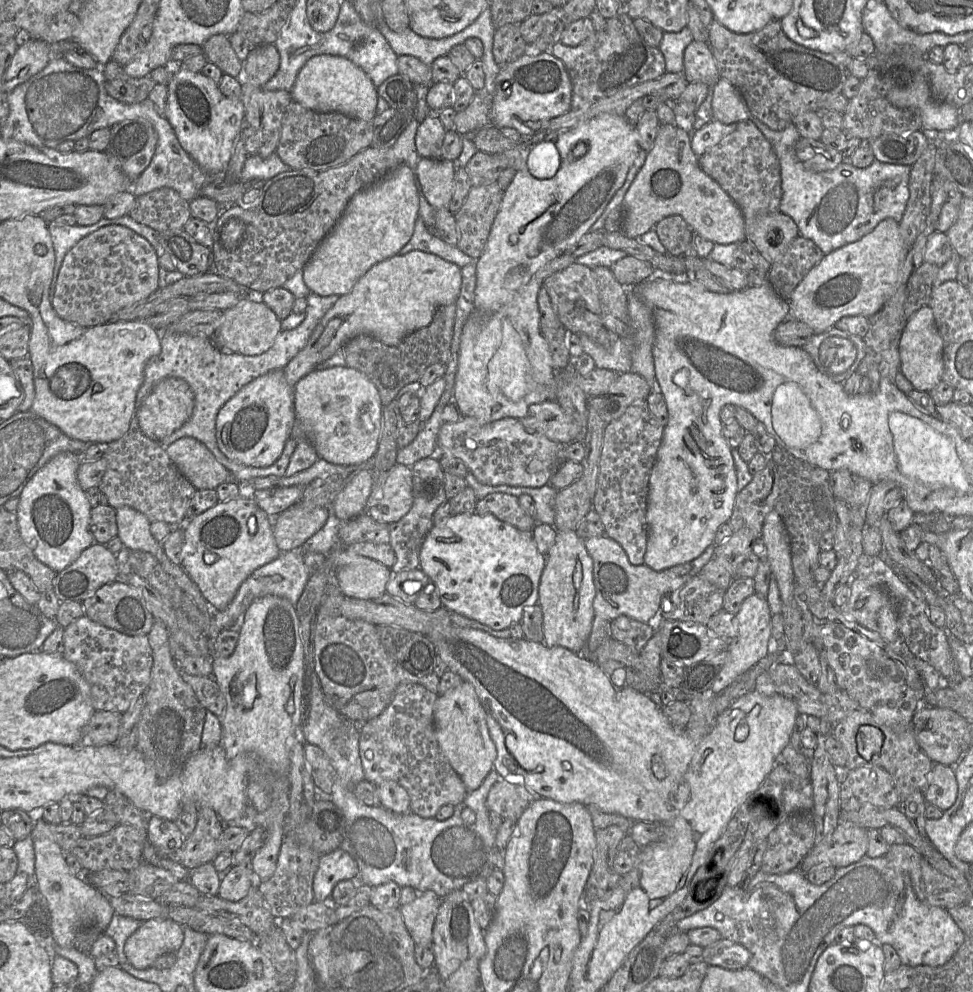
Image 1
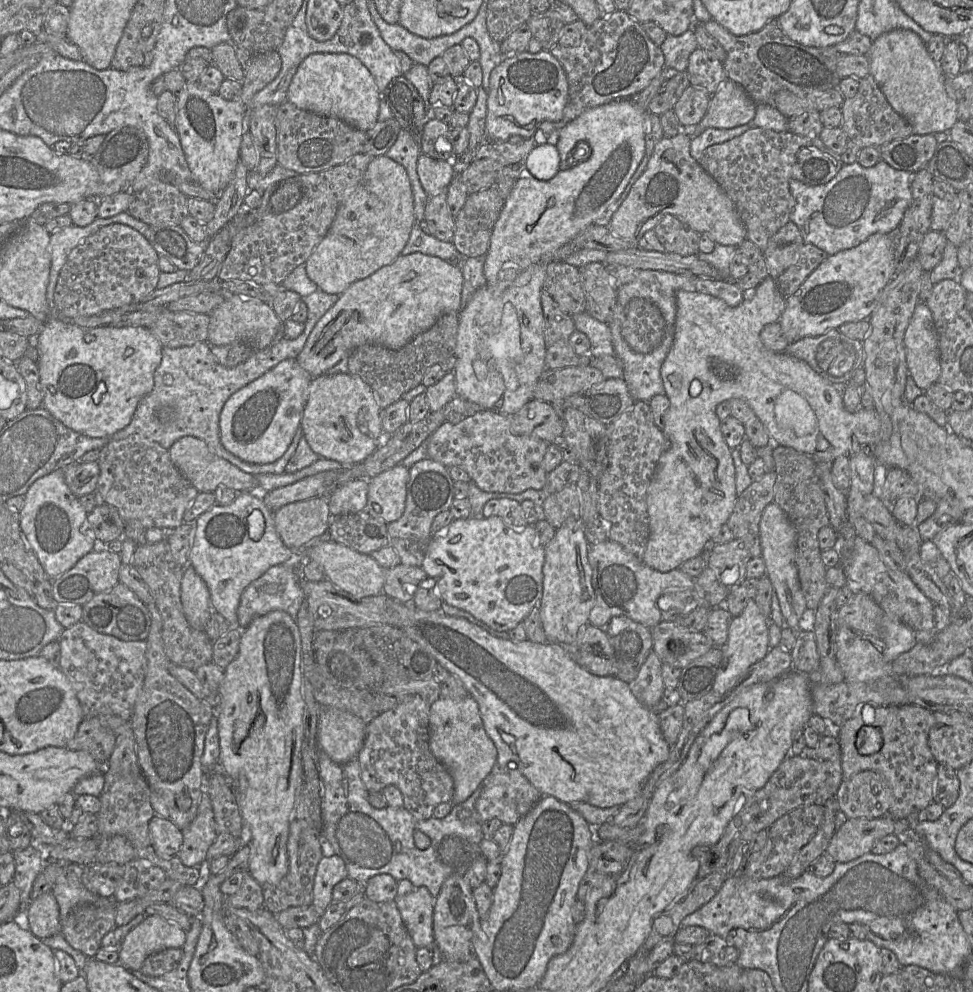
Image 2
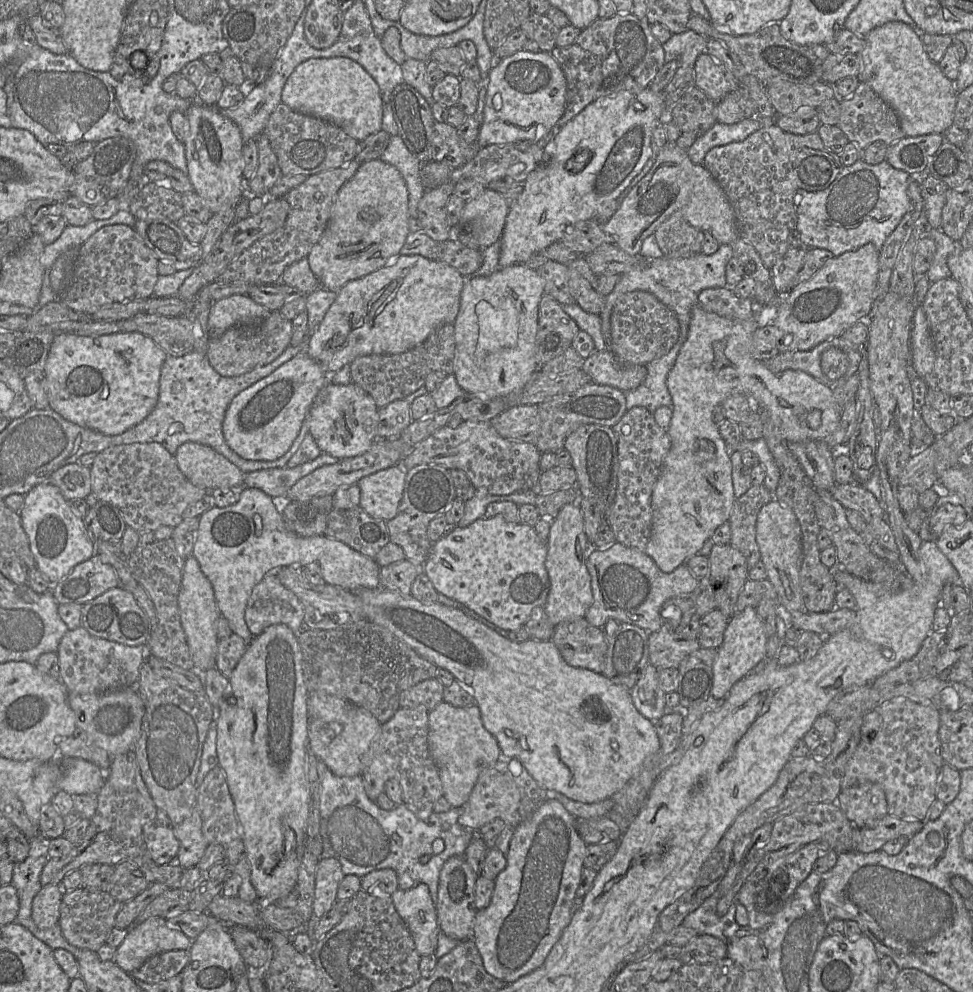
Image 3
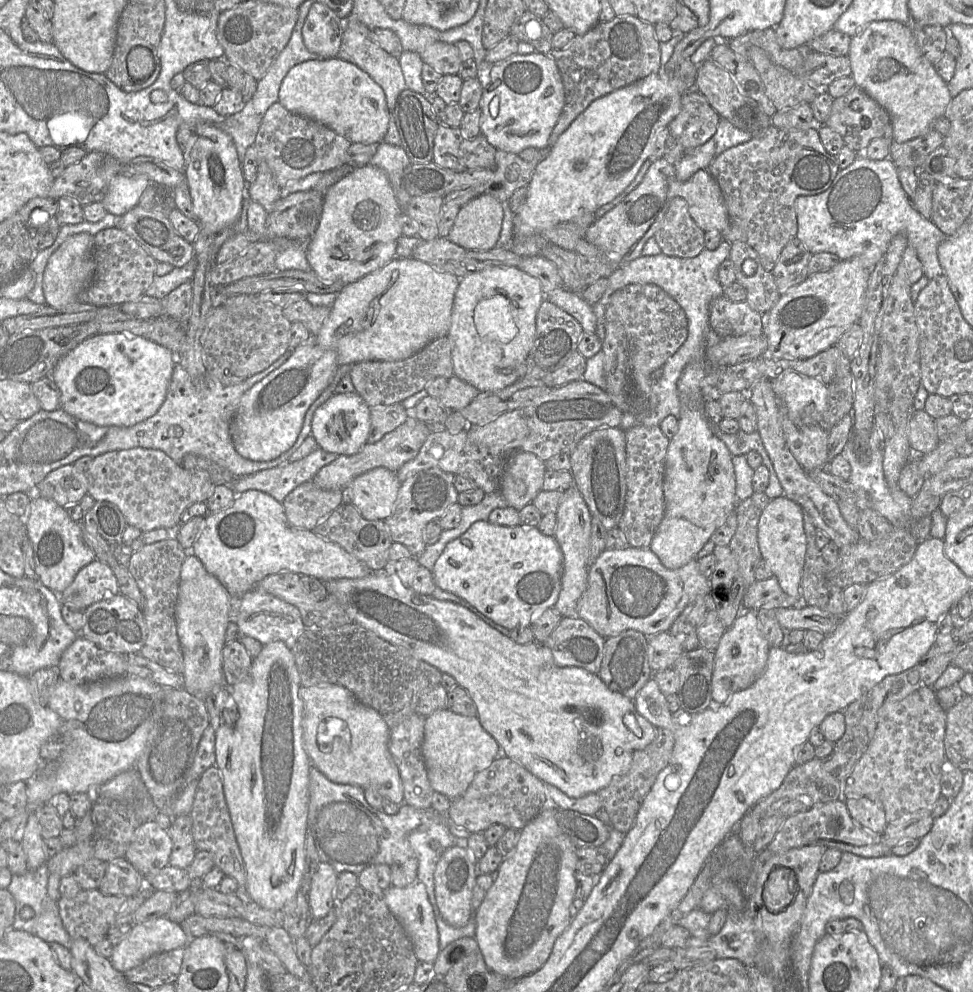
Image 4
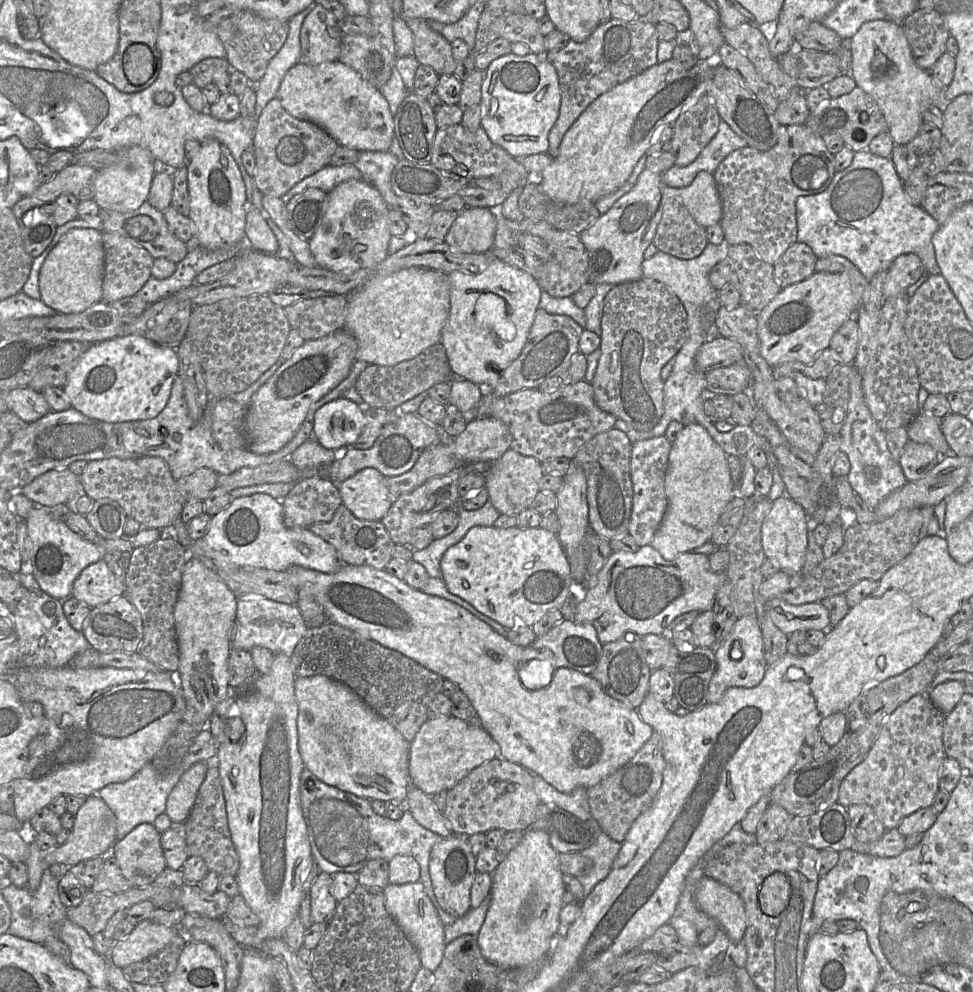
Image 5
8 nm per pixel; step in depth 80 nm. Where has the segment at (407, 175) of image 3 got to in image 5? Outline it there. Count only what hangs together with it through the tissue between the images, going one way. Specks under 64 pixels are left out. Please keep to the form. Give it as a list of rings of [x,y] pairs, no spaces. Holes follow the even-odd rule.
[[[360,151],[354,163],[362,179],[375,187],[389,206],[394,205],[397,195],[391,188],[391,174],[400,159],[390,151]]]

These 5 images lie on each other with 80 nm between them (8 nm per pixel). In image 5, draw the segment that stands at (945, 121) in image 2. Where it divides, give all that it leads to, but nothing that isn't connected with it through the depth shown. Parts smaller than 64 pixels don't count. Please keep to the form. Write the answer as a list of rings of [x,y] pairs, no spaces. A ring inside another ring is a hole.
[[[878,19],[867,21],[849,40],[849,47],[852,52],[851,75],[856,85],[879,106],[895,145],[907,145],[916,137],[926,108],[935,105],[944,112],[951,102],[945,98],[944,89],[933,83],[930,72],[916,65],[901,23]]]

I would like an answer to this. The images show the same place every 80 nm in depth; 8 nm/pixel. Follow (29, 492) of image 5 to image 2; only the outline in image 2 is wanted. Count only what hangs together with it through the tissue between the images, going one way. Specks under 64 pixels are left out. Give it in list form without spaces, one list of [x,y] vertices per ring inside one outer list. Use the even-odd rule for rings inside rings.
[[[75,462],[63,468],[65,482],[69,490],[77,497],[97,491],[100,467],[95,462]]]

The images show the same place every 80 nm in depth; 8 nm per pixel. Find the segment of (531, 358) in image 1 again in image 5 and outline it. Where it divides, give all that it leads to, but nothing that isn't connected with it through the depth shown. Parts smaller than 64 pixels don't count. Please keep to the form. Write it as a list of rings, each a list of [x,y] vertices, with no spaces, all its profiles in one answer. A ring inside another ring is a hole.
[[[498,258],[489,263],[481,273],[466,274],[453,271],[449,273],[449,278],[450,310],[442,329],[441,343],[446,350],[452,376],[466,379],[480,387],[493,386],[498,382],[500,372],[520,355],[539,308],[542,289],[530,274]]]

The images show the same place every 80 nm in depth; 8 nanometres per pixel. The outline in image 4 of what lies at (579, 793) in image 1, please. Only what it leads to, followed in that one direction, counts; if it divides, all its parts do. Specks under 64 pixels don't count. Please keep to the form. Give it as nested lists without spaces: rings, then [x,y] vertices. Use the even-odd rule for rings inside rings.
[[[372,572],[369,575],[358,579],[335,579],[322,581],[328,594],[334,595],[345,609],[352,623],[358,624],[387,642],[406,648],[414,657],[425,661],[439,669],[442,673],[451,675],[459,686],[464,688],[477,709],[477,718],[481,726],[488,732],[502,749],[502,756],[508,757],[526,768],[532,775],[544,783],[558,788],[561,792],[571,798],[580,798],[589,793],[597,793],[606,787],[616,776],[627,772],[631,766],[635,751],[646,748],[656,737],[656,727],[642,717],[635,709],[634,702],[608,689],[597,674],[590,673],[580,667],[558,667],[554,663],[551,650],[543,643],[536,641],[520,645],[512,641],[508,636],[504,636],[494,628],[487,625],[467,608],[450,601],[437,600],[431,596],[416,593],[411,587],[405,587],[395,575],[387,575],[384,572]],[[631,714],[635,717],[642,735],[637,737],[627,729],[623,722],[623,717]]]

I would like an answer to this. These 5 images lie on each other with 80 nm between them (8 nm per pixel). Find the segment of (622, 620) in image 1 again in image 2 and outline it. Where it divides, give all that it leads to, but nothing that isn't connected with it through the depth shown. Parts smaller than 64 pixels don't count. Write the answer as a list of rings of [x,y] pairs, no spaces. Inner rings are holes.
[[[627,617],[622,618],[622,630],[610,637],[616,661],[614,677],[630,684],[652,651],[652,631]]]

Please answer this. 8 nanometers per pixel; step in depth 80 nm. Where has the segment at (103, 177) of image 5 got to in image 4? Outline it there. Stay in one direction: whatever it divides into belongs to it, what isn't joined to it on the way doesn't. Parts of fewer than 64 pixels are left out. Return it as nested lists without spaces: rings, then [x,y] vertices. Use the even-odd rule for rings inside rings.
[[[116,175],[110,182],[105,197],[101,201],[109,214],[122,216],[139,203],[150,181],[145,175]]]

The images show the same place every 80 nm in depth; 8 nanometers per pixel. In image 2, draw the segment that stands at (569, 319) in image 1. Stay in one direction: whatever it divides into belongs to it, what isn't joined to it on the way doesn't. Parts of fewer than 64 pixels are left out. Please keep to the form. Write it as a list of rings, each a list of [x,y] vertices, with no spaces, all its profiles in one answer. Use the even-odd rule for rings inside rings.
[[[565,262],[549,263],[542,286],[569,316],[586,311],[586,300],[579,268]]]

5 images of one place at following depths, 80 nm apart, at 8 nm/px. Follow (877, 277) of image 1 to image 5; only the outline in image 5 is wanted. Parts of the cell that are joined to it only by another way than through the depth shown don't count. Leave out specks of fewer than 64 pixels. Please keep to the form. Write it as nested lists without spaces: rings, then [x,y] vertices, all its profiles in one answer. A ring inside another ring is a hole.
[[[815,272],[806,280],[781,289],[759,314],[757,332],[761,355],[772,368],[786,362],[810,364],[823,350],[830,348],[832,336],[846,321],[858,319],[858,307],[847,273]]]

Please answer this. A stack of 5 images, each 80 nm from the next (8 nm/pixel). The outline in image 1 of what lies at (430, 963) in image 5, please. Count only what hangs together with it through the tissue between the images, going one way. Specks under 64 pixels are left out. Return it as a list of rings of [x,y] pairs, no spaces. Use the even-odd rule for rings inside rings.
[[[431,890],[418,893],[416,898],[399,907],[404,925],[415,945],[431,946],[432,930],[441,898]]]

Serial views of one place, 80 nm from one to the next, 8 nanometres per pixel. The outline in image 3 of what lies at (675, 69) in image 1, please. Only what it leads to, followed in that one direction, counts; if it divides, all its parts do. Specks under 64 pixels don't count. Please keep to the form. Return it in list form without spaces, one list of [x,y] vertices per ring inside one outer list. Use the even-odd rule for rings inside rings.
[[[693,30],[672,34],[669,40],[662,44],[664,60],[666,63],[678,60],[680,66],[693,68],[698,56],[705,53],[708,40]]]

